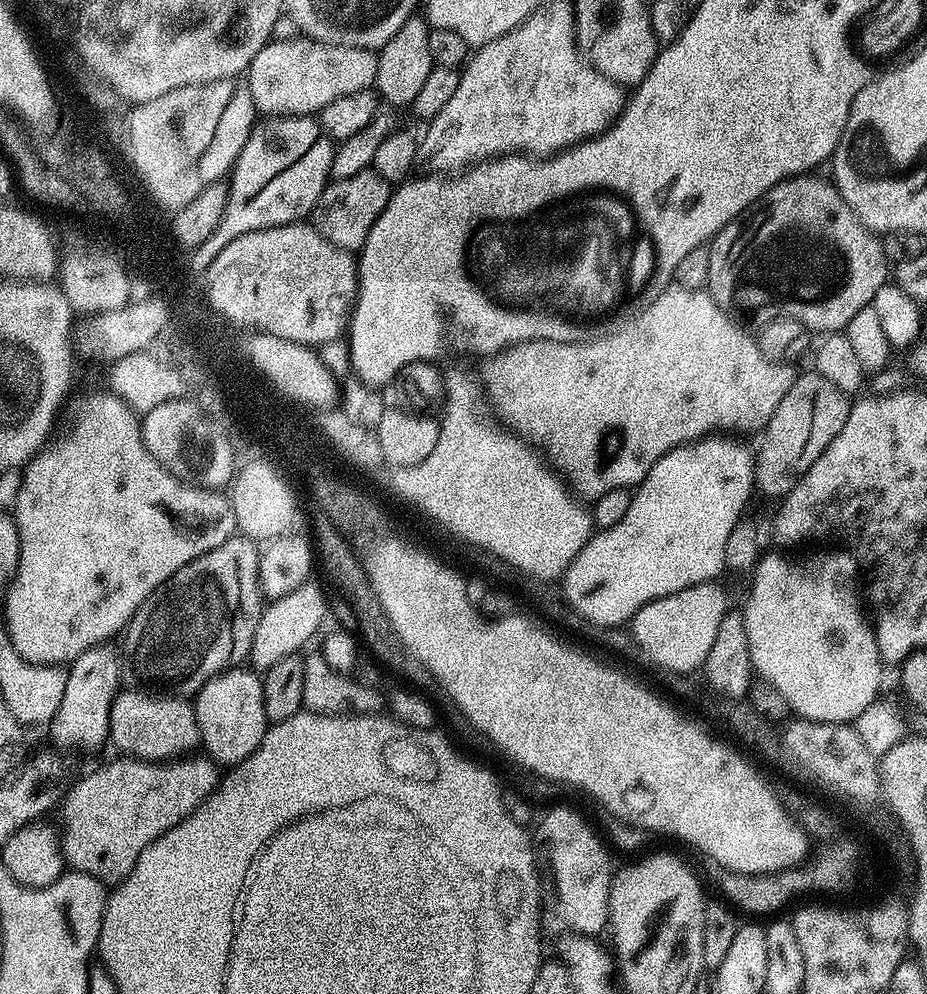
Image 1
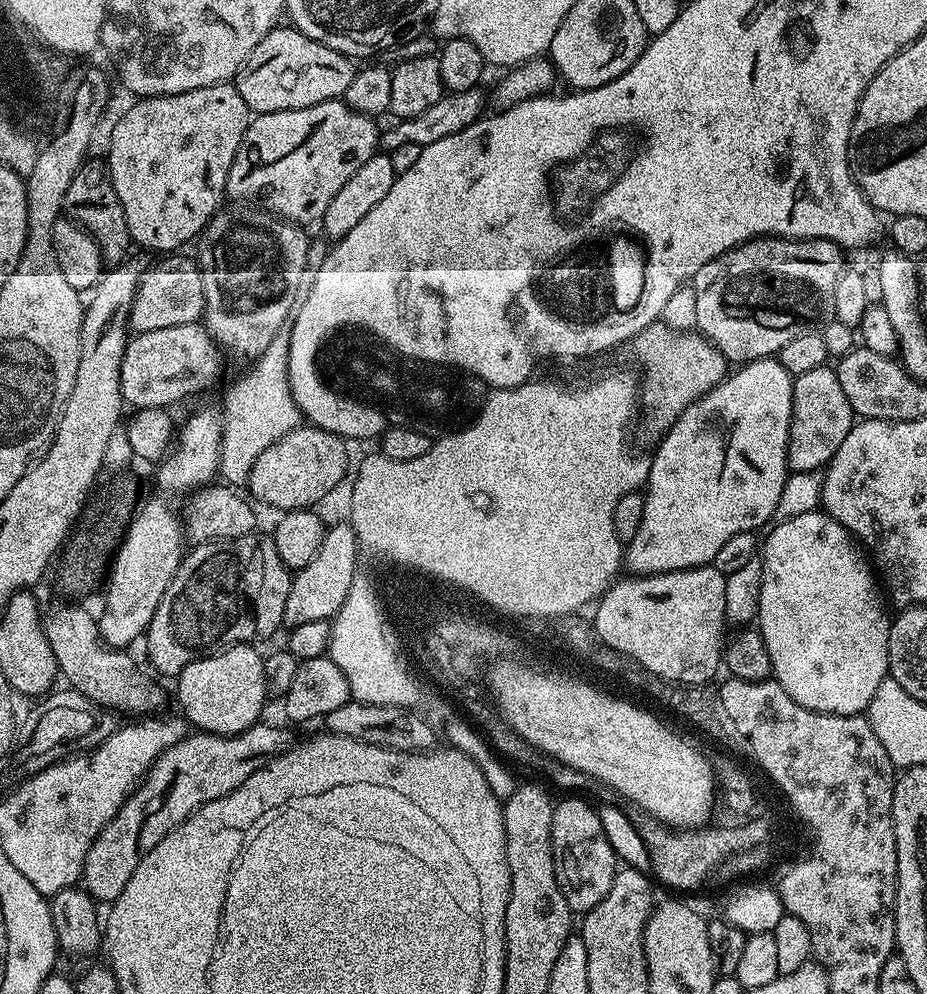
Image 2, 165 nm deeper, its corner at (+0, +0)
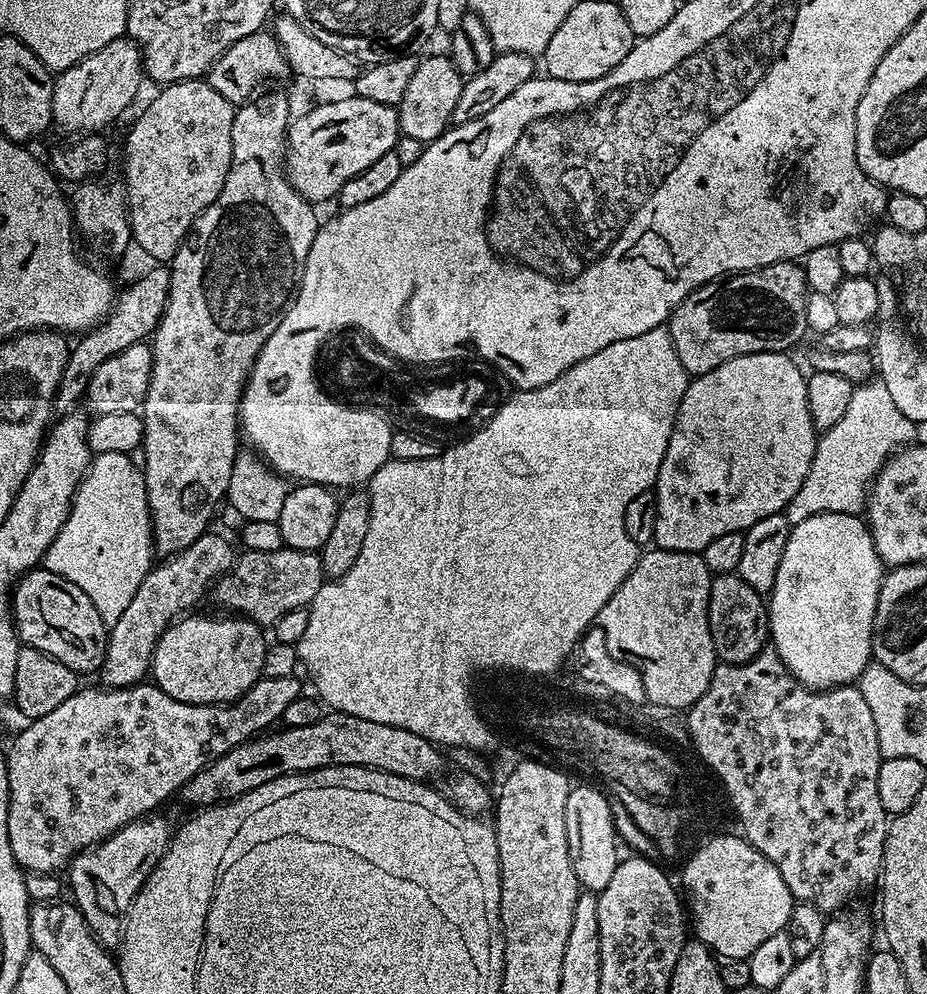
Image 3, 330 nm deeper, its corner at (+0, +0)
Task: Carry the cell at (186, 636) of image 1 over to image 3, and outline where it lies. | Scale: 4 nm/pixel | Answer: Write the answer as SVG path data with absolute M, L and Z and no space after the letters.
M282 547L276 552L249 552L237 555L232 569L220 577L214 585L214 592L220 595L225 609L235 610L239 615L254 621L261 626L274 626L290 610L308 608L318 590L326 583L324 567L316 552L303 552L297 548Z

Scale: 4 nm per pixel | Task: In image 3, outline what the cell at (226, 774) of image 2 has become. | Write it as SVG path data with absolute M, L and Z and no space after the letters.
M335 710L327 713L329 716L321 715L310 725L298 727L284 726L271 734L260 734L240 744L234 750L222 754L222 758L213 760L206 765L190 782L186 782L182 789L182 797L188 804L200 804L196 806L211 806L221 802L235 800L237 796L254 790L263 783L270 782L279 776L288 776L292 773L307 773L319 768L330 766L362 766L382 770L390 774L398 774L407 780L419 780L421 782L431 781L431 776L436 776L444 768L444 756L437 745L432 744L426 738L418 734L410 734L410 730L402 730L398 726L390 726L382 722L370 722L361 716L337 712Z

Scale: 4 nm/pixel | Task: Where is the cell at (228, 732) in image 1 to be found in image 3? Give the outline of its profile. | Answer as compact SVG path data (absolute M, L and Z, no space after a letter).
M188 614L183 618L177 619L173 624L160 635L158 646L152 655L152 667L150 669L151 679L156 687L161 688L166 694L170 694L170 698L174 698L178 702L186 702L187 704L231 704L232 701L238 699L242 694L249 692L256 685L256 681L262 676L262 662L264 661L264 650L266 647L266 639L262 633L261 625L255 624L254 621L247 619L239 614L224 614L228 616L192 616L196 614Z

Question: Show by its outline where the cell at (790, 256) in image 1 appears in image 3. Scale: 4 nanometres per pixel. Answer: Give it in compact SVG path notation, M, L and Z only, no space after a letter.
M791 260L695 288L666 321L678 362L697 377L730 362L730 358L759 352L787 353L808 332L804 301L809 291L803 267Z

